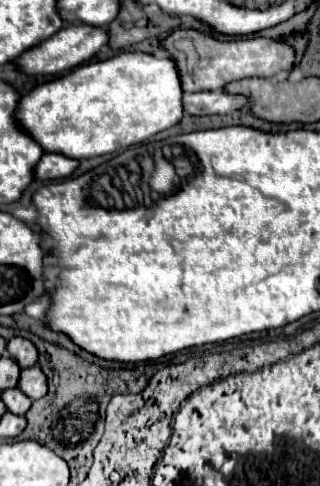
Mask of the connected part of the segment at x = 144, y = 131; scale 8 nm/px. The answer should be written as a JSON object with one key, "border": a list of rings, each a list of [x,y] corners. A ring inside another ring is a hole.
{"border":[[[121,52],[115,58],[103,62],[83,64],[31,90],[27,96],[23,96],[23,106],[19,106],[19,122],[23,122],[23,126],[27,126],[27,132],[39,144],[43,144],[45,152],[59,152],[83,160],[125,150],[133,144],[149,140],[161,130],[175,126],[185,114],[181,96],[181,78],[173,58],[155,58],[147,52]]]}

